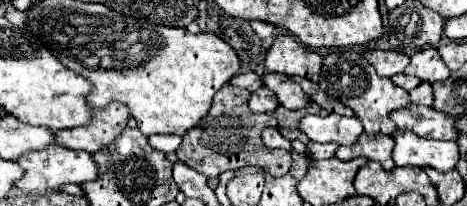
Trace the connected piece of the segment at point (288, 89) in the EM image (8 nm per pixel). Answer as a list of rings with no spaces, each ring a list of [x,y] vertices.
[[[269,74],[263,80],[263,84],[267,84],[267,88],[275,90],[281,106],[285,106],[289,110],[301,110],[311,104],[311,98],[301,90],[301,86],[285,74]]]

